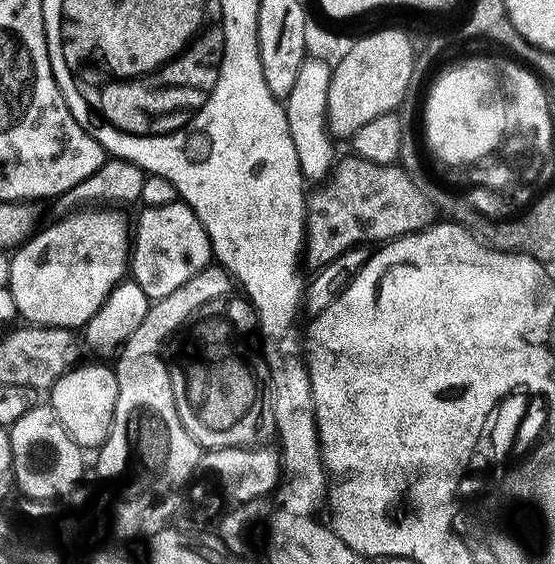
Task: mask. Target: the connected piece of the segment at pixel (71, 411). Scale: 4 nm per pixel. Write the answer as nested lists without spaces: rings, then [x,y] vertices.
[[[79,364],[51,387],[48,391],[48,405],[71,440],[82,447],[83,451],[94,452],[106,442],[112,424],[112,412],[116,412],[117,395],[117,369]]]

